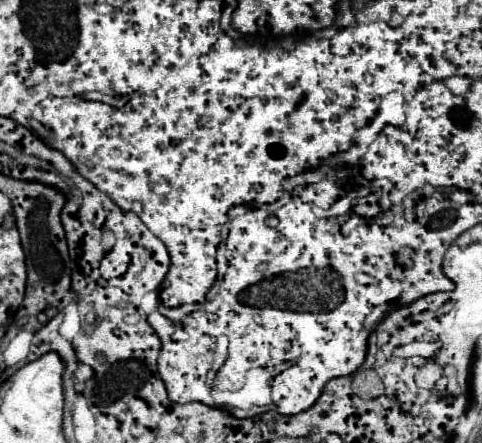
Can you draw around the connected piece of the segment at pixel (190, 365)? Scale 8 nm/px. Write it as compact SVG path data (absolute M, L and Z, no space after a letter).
M158 310L153 311L147 316L147 321L156 331L161 340L161 354L159 354L159 374L165 382L167 394L173 402L177 404L185 404L185 402L203 402L203 404L213 404L211 396L209 396L209 386L207 386L207 374L211 370L213 364L213 354L209 344L195 344L191 340L191 344L185 342L173 342L171 334L174 328L173 323L159 313Z

